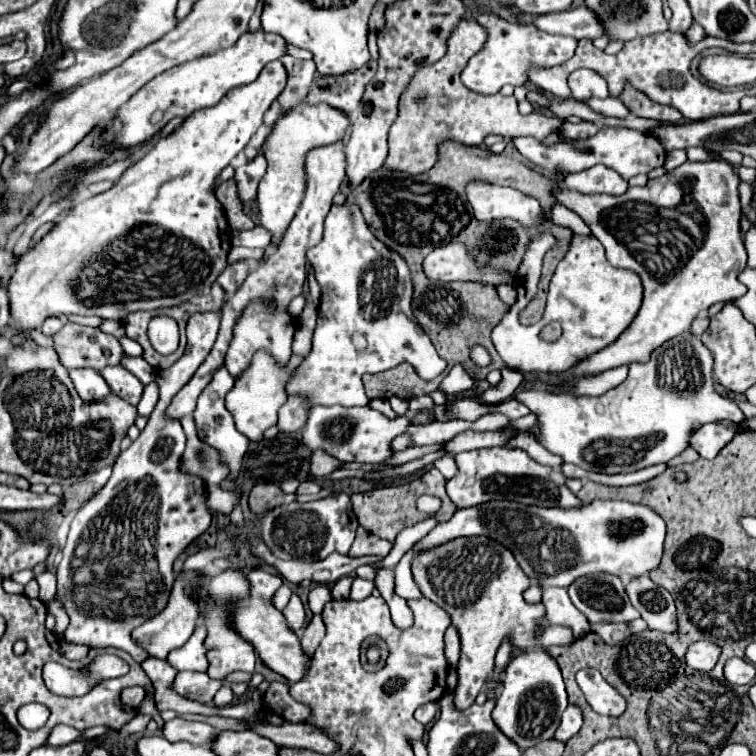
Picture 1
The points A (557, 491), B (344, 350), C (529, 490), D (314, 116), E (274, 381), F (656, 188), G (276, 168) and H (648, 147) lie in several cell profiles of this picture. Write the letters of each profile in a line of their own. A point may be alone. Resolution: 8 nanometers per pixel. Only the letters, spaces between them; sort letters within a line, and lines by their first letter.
A C
B
D G
E
F
H

